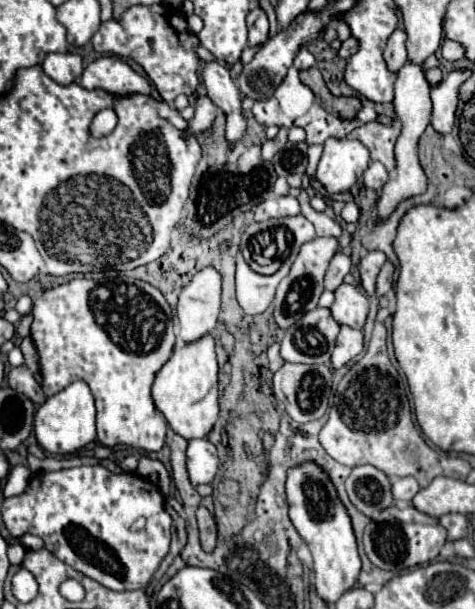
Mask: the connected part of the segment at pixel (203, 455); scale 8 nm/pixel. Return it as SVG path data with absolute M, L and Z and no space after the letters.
M191 439L187 447L187 471L191 483L197 487L199 483L211 483L219 467L219 457L215 445L203 439Z

